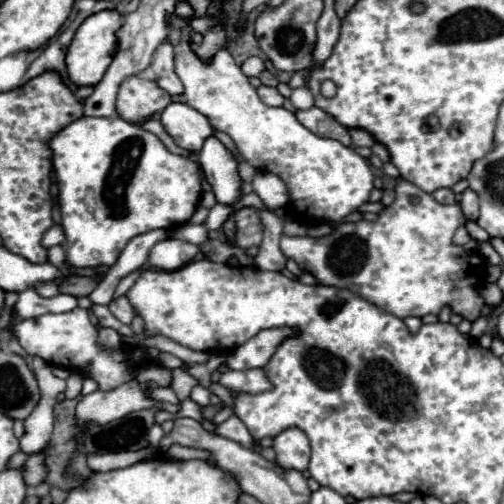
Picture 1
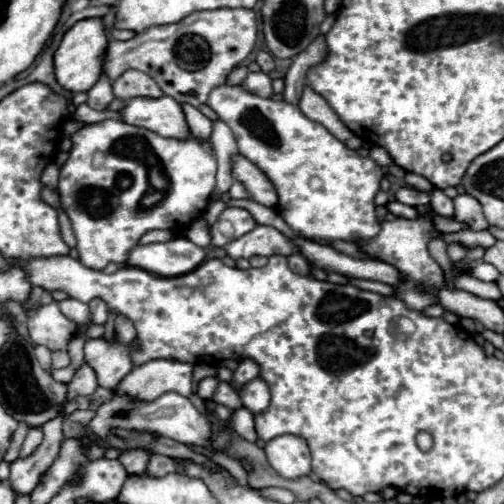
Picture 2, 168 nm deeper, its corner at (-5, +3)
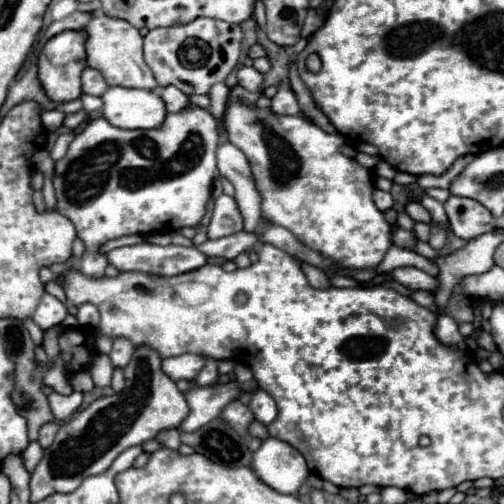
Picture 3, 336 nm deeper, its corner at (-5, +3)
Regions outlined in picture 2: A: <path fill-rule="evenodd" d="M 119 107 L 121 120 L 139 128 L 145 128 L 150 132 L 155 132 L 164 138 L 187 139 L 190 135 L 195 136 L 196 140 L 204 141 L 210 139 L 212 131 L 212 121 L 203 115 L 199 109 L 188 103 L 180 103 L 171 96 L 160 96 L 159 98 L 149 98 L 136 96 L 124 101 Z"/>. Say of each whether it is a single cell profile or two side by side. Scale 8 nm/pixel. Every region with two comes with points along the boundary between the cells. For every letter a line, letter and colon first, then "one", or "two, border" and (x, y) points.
A: two, border (181, 103), (180, 107), (190, 134)

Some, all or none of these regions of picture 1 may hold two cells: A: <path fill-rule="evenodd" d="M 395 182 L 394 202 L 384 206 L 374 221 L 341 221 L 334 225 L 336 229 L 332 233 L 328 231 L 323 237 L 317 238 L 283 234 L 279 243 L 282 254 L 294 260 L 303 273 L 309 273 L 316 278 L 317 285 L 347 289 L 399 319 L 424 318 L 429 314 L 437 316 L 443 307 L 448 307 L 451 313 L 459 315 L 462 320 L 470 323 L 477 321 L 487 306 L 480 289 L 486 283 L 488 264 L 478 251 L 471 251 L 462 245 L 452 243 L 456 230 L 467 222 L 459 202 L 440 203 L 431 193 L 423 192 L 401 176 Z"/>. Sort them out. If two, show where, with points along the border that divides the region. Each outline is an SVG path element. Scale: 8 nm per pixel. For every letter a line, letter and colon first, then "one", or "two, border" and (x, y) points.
A: one

